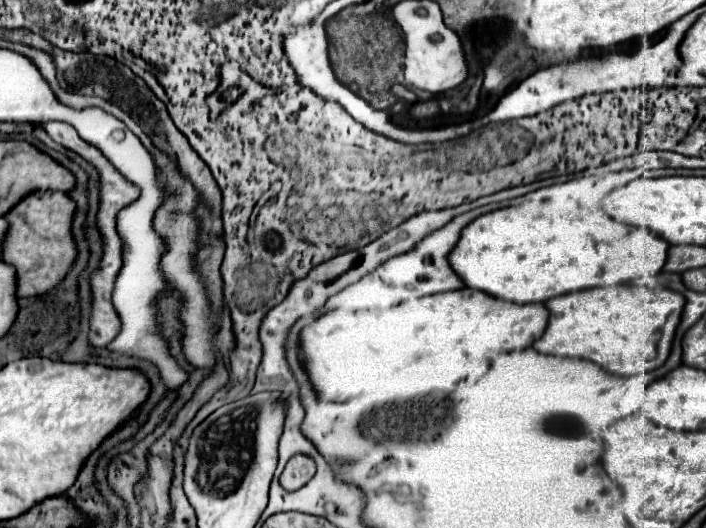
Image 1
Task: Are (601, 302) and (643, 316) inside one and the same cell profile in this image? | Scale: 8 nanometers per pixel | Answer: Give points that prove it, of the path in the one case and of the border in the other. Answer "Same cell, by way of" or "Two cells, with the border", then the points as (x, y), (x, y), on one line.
Same cell, by way of (609, 325)

